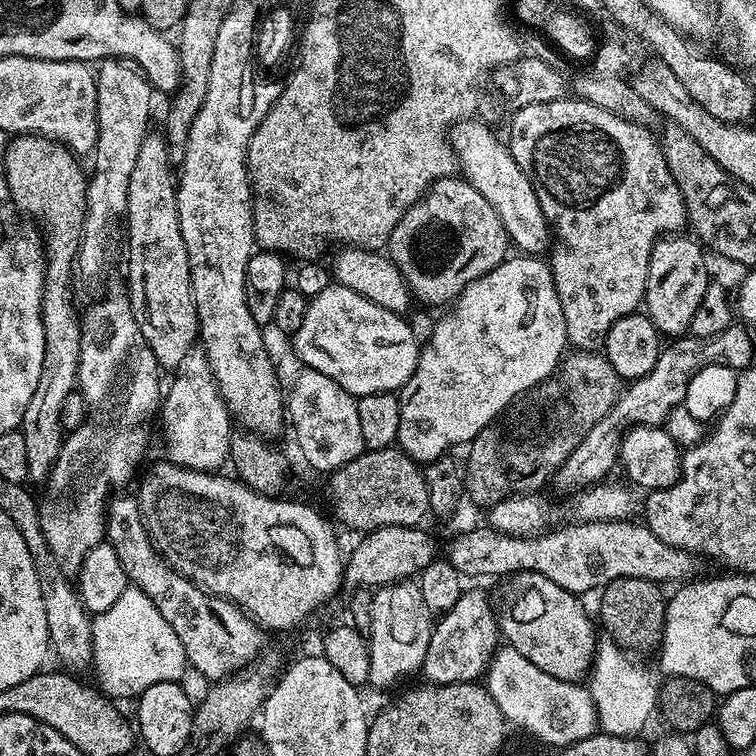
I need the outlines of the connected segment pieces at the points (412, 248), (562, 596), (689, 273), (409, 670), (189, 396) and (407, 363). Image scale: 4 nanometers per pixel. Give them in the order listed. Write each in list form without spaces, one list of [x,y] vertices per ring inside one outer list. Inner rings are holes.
[[[448,177],[445,180],[436,180],[432,187],[424,193],[424,196],[414,206],[410,206],[402,214],[402,218],[398,222],[398,226],[394,226],[394,230],[390,234],[386,245],[386,255],[389,260],[394,262],[394,266],[398,266],[398,270],[402,274],[402,278],[408,284],[409,293],[413,297],[416,296],[424,304],[444,304],[455,301],[461,290],[466,286],[470,286],[470,282],[474,282],[478,278],[482,278],[482,274],[486,274],[490,270],[494,270],[494,266],[498,266],[506,259],[510,252],[510,241],[506,230],[502,226],[502,218],[498,218],[498,214],[494,214],[494,206],[490,206],[490,202],[486,202],[486,198],[482,198],[482,194],[478,194],[478,190],[474,190],[474,186],[470,186],[468,181],[463,178]]]
[[[525,572],[519,580],[524,593],[513,602],[512,612],[501,611],[498,616],[501,637],[522,658],[530,658],[538,670],[546,670],[559,680],[583,681],[592,670],[598,635],[587,610],[580,605],[581,597],[554,586],[550,578],[542,578],[537,572]]]
[[[669,234],[659,237],[650,254],[643,307],[664,338],[680,338],[689,331],[691,319],[697,313],[710,283],[704,261],[705,249],[691,235],[684,235]]]
[[[412,580],[379,587],[373,593],[372,624],[369,632],[370,674],[368,684],[388,688],[404,678],[419,673],[435,628],[434,613],[422,598],[419,585]]]
[[[197,346],[190,354],[186,354],[186,358],[180,363],[180,367],[175,369],[173,376],[176,377],[173,378],[172,385],[164,396],[164,436],[168,439],[167,459],[183,468],[192,468],[195,472],[216,472],[223,469],[220,467],[223,464],[225,467],[230,460],[234,420],[218,390],[208,355],[203,347]]]
[[[332,282],[322,294],[309,299],[306,318],[302,318],[302,326],[298,326],[290,344],[303,367],[334,378],[351,396],[399,393],[410,382],[422,347],[415,330],[404,319],[401,313],[386,310],[370,298]]]

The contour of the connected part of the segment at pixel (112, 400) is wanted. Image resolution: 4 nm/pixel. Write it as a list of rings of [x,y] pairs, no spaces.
[[[123,291],[112,292],[105,300],[89,306],[88,313],[83,313],[80,322],[80,365],[76,379],[90,418],[73,432],[67,433],[62,450],[43,485],[44,497],[41,495],[38,500],[42,534],[46,534],[46,542],[54,558],[58,558],[66,573],[79,572],[86,554],[90,554],[94,546],[105,543],[110,497],[120,490],[115,488],[130,483],[132,475],[141,471],[140,463],[148,448],[144,423],[155,414],[160,404],[160,375],[160,363],[154,358],[146,338],[142,338],[142,330],[134,318],[132,301]]]

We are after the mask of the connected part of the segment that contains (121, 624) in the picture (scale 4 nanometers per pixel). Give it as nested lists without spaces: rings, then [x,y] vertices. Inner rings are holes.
[[[129,586],[122,590],[118,602],[110,610],[95,613],[92,620],[92,664],[100,675],[99,689],[109,698],[132,696],[139,698],[158,682],[180,682],[190,665],[182,650],[174,626],[158,614],[158,606],[141,588]]]

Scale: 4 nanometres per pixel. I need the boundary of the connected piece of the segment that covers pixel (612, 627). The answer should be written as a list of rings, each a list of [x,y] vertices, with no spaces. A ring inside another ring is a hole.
[[[618,578],[610,582],[599,593],[600,620],[609,637],[621,648],[659,649],[660,639],[664,636],[664,610],[666,607],[665,589],[646,578]]]

